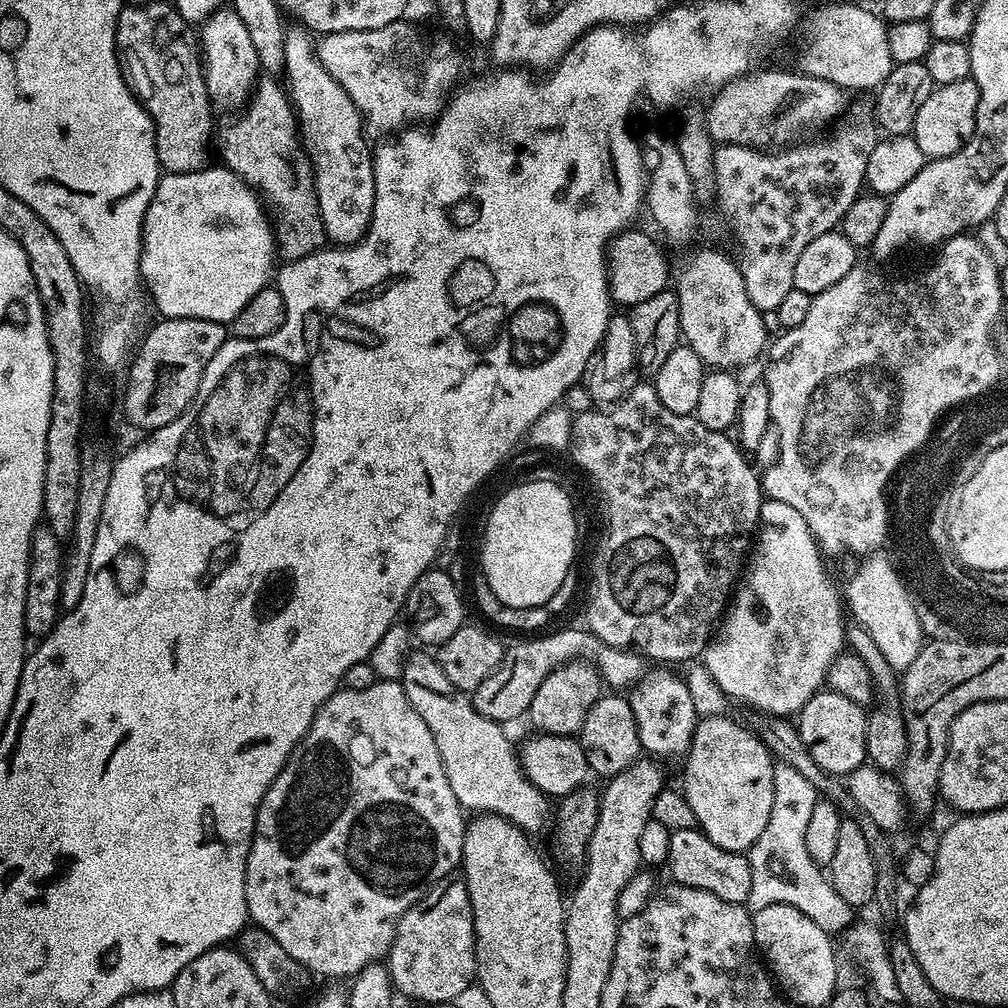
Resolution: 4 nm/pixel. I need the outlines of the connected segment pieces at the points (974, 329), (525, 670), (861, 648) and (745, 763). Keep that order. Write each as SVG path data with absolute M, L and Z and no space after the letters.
M961 234L944 241L935 249L934 255L936 257L917 276L887 276L880 268L871 268L864 262L856 263L850 274L846 274L846 278L834 282L830 290L822 290L812 297L810 311L806 313L802 326L783 329L767 349L768 365L764 368L762 382L770 394L771 427L774 429L774 436L775 432L777 436L777 452L776 464L770 465L762 472L762 492L769 500L794 506L794 510L798 510L798 514L806 518L806 526L810 526L812 536L820 545L821 551L829 557L849 552L850 555L856 556L855 558L863 558L883 549L880 548L883 544L885 547L890 536L890 500L888 504L887 498L884 497L884 487L887 486L888 479L892 475L895 477L905 461L921 451L920 447L933 435L932 424L943 412L951 413L957 406L971 402L977 396L991 393L1000 380L1000 371L1003 370L1004 364L1000 361L1000 352L992 336L1000 324L1006 304L1006 297L1002 294L1000 285L1000 268L982 246L980 239L972 234Z
M564 628L561 632L552 632L549 636L536 634L531 638L524 638L521 644L509 647L492 673L471 693L472 705L486 718L495 720L498 724L507 725L508 720L523 717L528 711L530 702L534 702L534 694L538 694L538 686L554 669L568 660L583 658L593 664L600 671L601 681L608 684L612 690L628 690L640 683L646 675L645 657L639 652L627 648L612 648L601 642L591 632L580 628Z
M852 626L846 632L846 644L851 655L862 658L866 670L870 670L872 679L872 690L875 696L875 704L867 713L866 722L866 750L867 759L872 767L880 768L884 772L895 773L903 764L908 753L908 731L904 726L904 716L900 713L900 681L901 677L892 669L890 662L886 662L886 657L882 655L882 650L878 650L878 645L874 643L874 638L866 634L859 626Z
M731 715L710 716L696 721L694 738L690 742L690 750L683 757L684 784L682 791L686 802L690 802L690 810L694 810L694 818L699 831L703 832L714 846L722 846L722 850L747 853L762 835L770 820L771 806L774 803L774 756L768 744L755 731L743 728Z

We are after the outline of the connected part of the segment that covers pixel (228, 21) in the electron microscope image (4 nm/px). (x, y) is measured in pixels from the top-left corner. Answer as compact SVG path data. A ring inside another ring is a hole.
M231 6L217 8L199 28L198 48L202 53L208 99L212 101L213 109L220 110L227 104L234 103L240 95L243 97L255 85L262 70L258 50L254 50L254 41L250 39L250 33L246 30L246 22L242 22L242 18Z

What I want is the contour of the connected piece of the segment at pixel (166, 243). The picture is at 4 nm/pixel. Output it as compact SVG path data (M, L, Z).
M212 167L161 175L154 198L144 215L140 278L161 317L170 320L198 318L227 325L246 306L246 302L258 294L258 290L269 287L278 260L278 249L273 225L269 215L267 218L260 209L262 200L256 189L228 168Z

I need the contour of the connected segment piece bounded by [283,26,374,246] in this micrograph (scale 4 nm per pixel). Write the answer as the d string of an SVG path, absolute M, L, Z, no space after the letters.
M303 26L295 27L289 27L284 33L283 75L288 76L286 92L298 117L298 132L312 164L324 234L336 246L356 244L368 233L374 214L374 152L371 147L368 149L364 118L354 102L350 102L350 94L346 94L346 90L330 78L326 66L322 66L313 33Z

